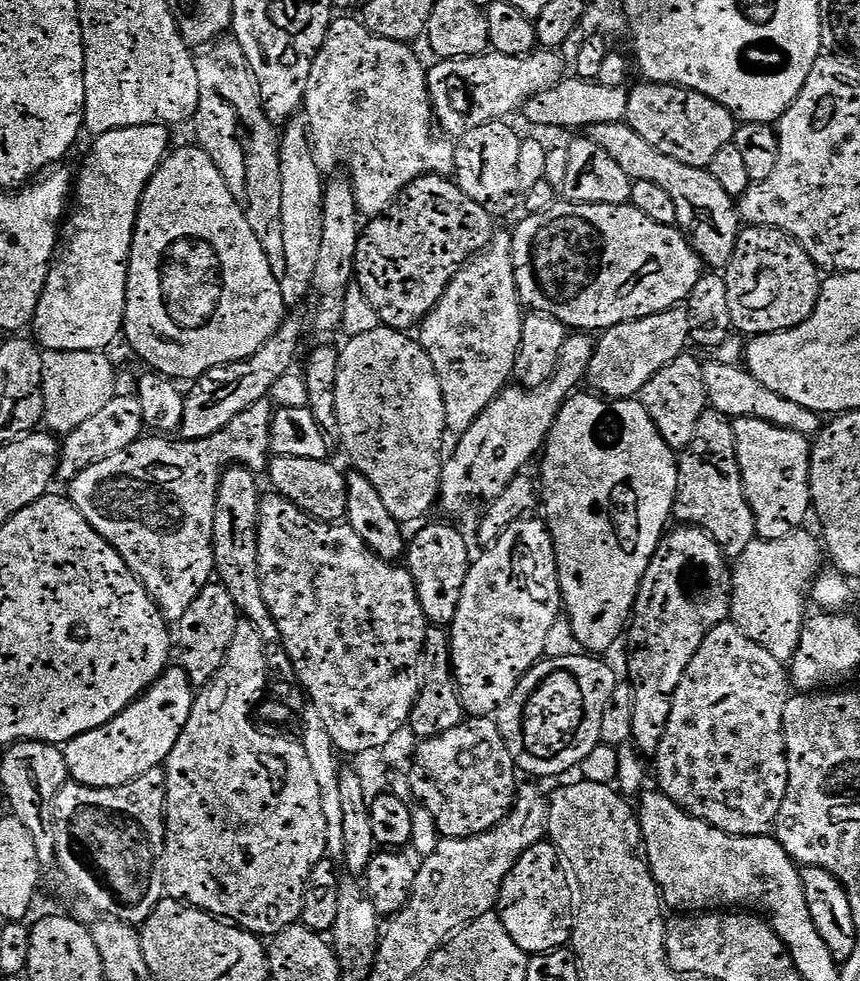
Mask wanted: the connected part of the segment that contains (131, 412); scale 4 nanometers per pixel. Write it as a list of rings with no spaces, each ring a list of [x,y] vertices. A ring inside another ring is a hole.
[[[117,394],[112,397],[106,406],[101,408],[82,422],[73,432],[63,437],[64,445],[60,448],[60,476],[64,482],[71,482],[83,468],[106,458],[115,452],[126,450],[135,440],[141,439],[146,425],[142,418],[140,403],[136,401],[135,395]]]

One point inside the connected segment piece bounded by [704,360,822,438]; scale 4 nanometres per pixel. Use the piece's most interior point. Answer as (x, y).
(733, 391)

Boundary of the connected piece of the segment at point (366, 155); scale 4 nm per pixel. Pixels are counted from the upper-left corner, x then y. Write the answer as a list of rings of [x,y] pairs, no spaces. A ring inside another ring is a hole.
[[[348,14],[341,16],[344,16],[341,20],[340,17],[333,19],[324,45],[314,58],[302,112],[321,173],[331,173],[336,170],[331,168],[345,160],[361,217],[375,218],[418,177],[451,177],[456,170],[456,144],[441,135],[434,123],[428,73],[425,65],[420,65],[419,58],[411,52],[413,49],[390,38],[376,36],[359,19],[351,20]]]

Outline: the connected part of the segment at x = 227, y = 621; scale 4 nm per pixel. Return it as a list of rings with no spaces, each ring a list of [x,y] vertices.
[[[209,582],[200,589],[175,625],[174,636],[178,641],[178,652],[180,648],[180,664],[188,671],[189,678],[196,686],[207,684],[213,674],[220,669],[226,650],[230,646],[230,638],[234,638],[237,619],[236,604],[224,589],[224,585]]]

